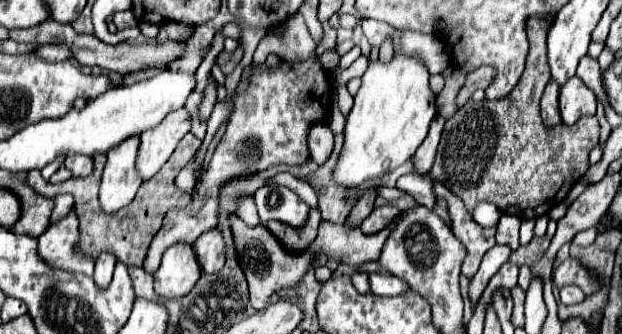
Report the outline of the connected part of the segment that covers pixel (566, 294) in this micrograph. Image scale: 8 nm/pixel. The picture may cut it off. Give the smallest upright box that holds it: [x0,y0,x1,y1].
[559,285,585,305]

